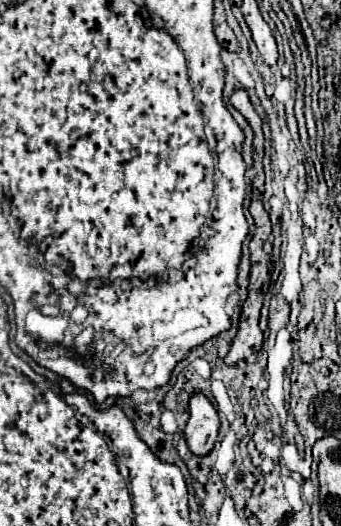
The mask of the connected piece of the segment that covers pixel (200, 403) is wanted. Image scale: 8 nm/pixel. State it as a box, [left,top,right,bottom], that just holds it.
[184,393,220,457]

